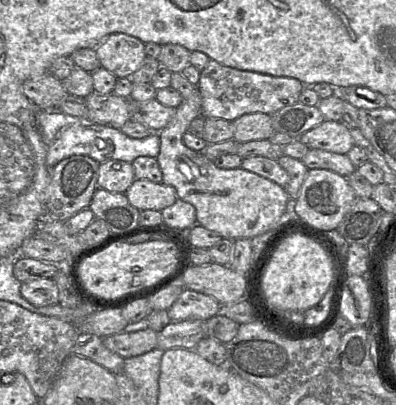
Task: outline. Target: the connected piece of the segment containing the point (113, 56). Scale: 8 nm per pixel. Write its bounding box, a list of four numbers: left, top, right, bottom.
[95,33,146,78]

